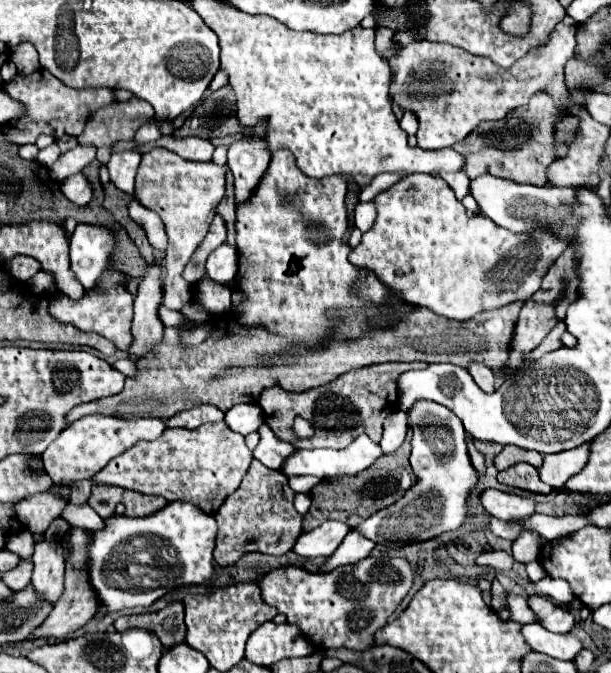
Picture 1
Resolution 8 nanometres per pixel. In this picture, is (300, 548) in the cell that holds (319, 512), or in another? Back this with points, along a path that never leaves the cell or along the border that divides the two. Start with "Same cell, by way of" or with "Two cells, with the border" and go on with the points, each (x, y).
Two cells, with the border (302, 531), (310, 532), (313, 528), (317, 528), (317, 526), (320, 526), (327, 520), (344, 522), (352, 529)

